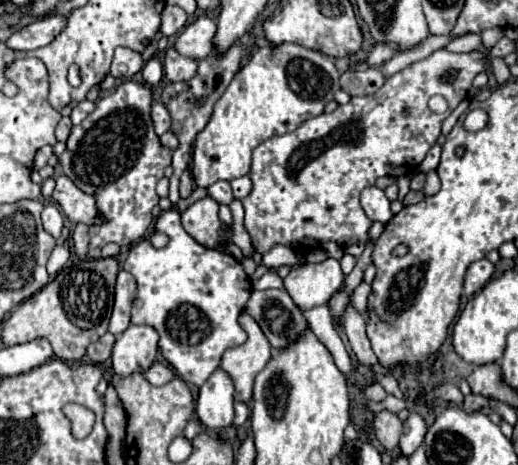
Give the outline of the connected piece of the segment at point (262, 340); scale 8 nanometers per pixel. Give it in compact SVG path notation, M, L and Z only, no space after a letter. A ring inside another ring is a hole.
M242 313L238 317L238 323L246 331L248 341L244 345L226 349L224 355L222 355L220 367L234 381L234 387L236 387L234 399L242 401L242 403L248 403L252 399L254 377L268 363L268 359L272 355L272 347L270 347L266 335L262 333L262 329L258 327L258 323L248 313Z

